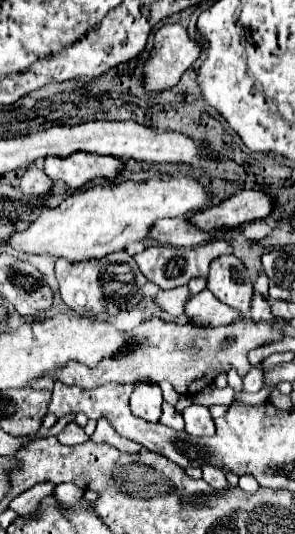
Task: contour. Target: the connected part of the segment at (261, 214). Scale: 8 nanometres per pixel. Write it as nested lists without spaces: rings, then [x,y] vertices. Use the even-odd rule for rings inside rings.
[[[244,189],[230,199],[206,209],[206,213],[194,213],[188,219],[200,229],[214,229],[214,225],[234,225],[268,217],[276,207],[276,199],[270,193],[258,189]]]

